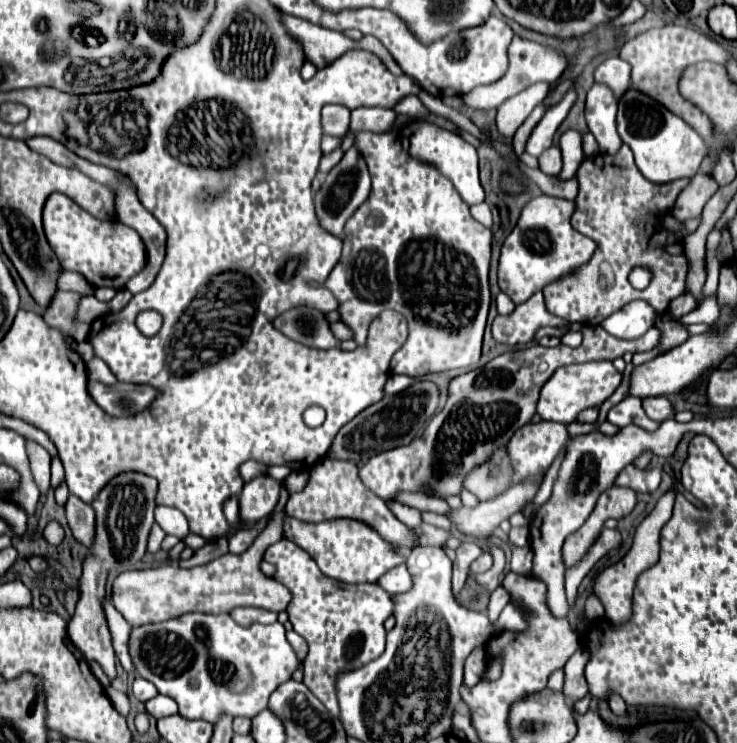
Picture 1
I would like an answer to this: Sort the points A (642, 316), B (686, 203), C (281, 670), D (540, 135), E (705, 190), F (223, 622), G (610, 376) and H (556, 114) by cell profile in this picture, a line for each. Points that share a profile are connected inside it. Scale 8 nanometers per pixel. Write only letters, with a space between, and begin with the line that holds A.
A
B E
C F
D H
G

